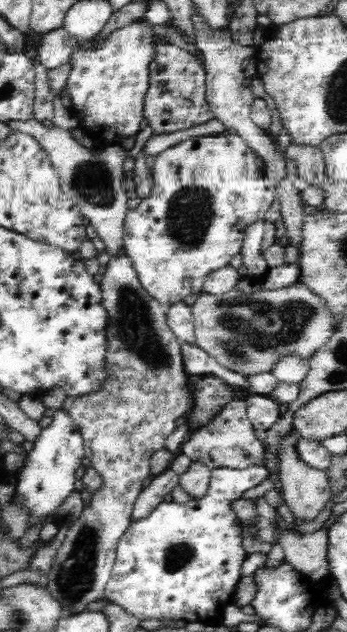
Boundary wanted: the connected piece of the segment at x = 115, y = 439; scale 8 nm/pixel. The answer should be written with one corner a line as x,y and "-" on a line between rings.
124,248
120,249
118,256
111,258
104,279
99,284
104,297
102,305
108,315
105,331
107,354
103,365
107,378
97,392
74,398
67,413
81,431
84,455
90,459
91,467
102,476
103,486
93,493
90,505
84,508
84,513
68,531
58,551
58,559
47,574
48,592
61,603
64,615
82,613
86,611
87,605
104,598
106,585
111,579
117,559
118,543
132,523
134,501
143,489
142,481
151,475
150,457
154,451
165,447
166,437
176,429
176,419
188,413
188,409
193,405
193,395
190,394
190,389
186,389
188,377
185,367
182,366
181,343
167,324
165,308
142,289
136,270
124,253

